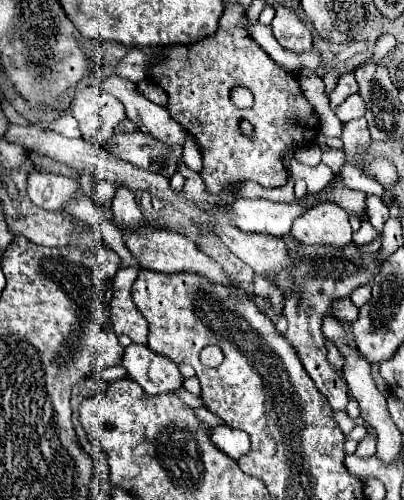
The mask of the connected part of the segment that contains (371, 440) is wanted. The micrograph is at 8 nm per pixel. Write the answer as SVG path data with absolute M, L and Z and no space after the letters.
M368 432L368 434L360 440L360 444L358 444L358 452L356 452L356 454L362 456L362 458L368 458L368 456L376 454L376 436Z

